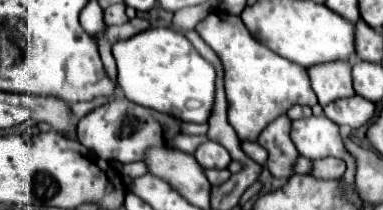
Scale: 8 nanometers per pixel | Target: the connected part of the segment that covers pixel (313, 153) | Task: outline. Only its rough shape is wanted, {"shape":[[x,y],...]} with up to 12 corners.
{"shape":[[327,116],[293,120],[291,138],[301,156],[347,162],[355,190],[355,156]]}

